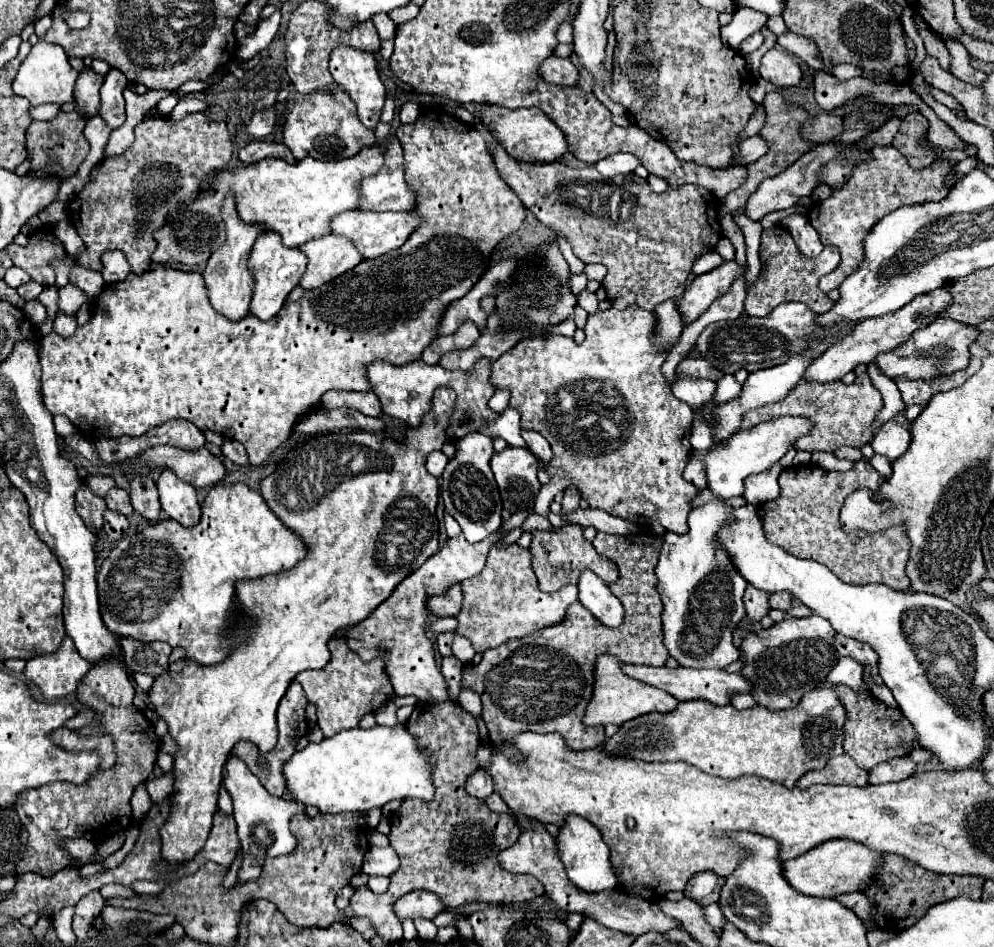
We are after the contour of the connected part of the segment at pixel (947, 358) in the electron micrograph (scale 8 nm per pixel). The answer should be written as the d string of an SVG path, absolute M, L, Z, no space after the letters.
M936 318L926 328L920 328L910 336L910 340L902 342L902 346L892 348L890 352L882 352L876 358L876 366L892 380L908 378L908 380L932 380L938 376L950 376L958 370L964 370L970 362L968 346L976 340L976 328L954 322L950 318Z

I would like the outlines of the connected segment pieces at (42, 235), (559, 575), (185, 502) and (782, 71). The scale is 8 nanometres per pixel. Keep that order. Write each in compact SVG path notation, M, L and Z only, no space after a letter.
M48 228L48 238L46 230L30 234L28 246L18 246L18 244L6 246L6 254L12 258L14 266L26 270L34 282L44 286L54 286L56 270L52 266L52 260L66 258L62 242L52 234L52 228Z
M564 524L558 530L532 530L532 544L528 550L532 554L532 570L542 592L556 592L566 584L576 584L584 568L596 572L606 584L618 578L616 564L610 558L598 554L596 548L584 538L584 528L576 524Z
M162 470L158 482L158 494L162 510L182 526L196 526L200 522L200 504L196 498L196 490L178 480L172 470Z
M772 48L762 56L760 76L778 86L796 86L802 78L802 72L788 52Z

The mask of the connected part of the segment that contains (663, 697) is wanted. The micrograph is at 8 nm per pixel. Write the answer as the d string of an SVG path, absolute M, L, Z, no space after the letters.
M602 654L596 660L596 682L594 682L594 696L586 708L584 714L584 724L586 726L596 726L596 724L624 724L626 720L632 720L636 716L644 716L650 712L660 712L660 714L668 714L670 710L674 710L678 706L678 700L674 696L670 696L664 690L658 690L654 686L648 686L646 682L634 680L630 676L626 676L622 672L624 662L618 660L612 654Z

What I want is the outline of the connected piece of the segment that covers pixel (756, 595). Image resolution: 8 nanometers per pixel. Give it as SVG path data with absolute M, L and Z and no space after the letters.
M748 584L746 588L746 594L744 594L744 606L746 606L746 614L750 620L754 622L760 622L768 612L768 592L762 592L758 588L754 588L752 584Z

